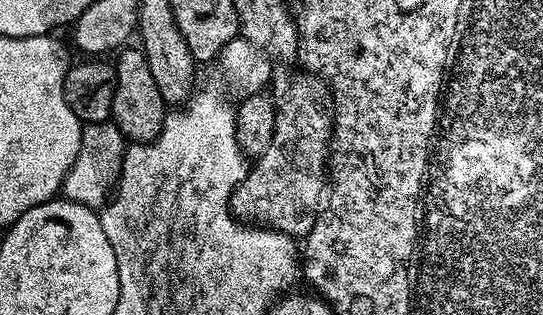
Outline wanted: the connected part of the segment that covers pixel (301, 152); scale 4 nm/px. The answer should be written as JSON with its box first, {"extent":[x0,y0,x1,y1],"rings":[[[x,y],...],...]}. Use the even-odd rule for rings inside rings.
{"extent":[228,72,333,239],"rings":[[[277,72],[270,82],[270,96],[276,112],[274,139],[270,139],[270,147],[262,156],[255,158],[256,166],[245,172],[228,207],[241,223],[304,239],[314,227],[326,193],[326,160],[333,122],[320,110],[315,91],[300,77]]]}

